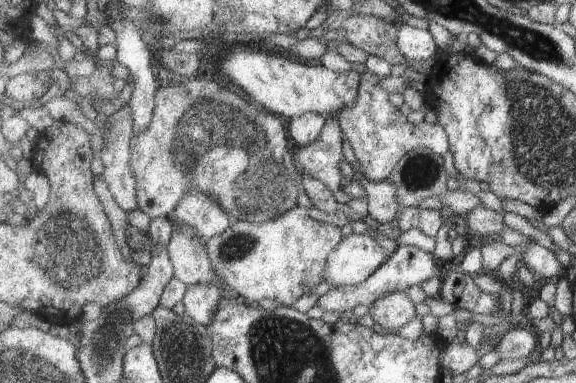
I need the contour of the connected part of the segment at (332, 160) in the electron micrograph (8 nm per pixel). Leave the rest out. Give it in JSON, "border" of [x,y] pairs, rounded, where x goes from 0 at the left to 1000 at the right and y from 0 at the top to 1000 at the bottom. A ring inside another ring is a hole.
{"border":[[[587,300],[569,303],[563,339],[549,371],[526,384],[509,379],[510,431],[583,501],[599,478],[590,449],[590,423],[597,418],[594,360],[599,360],[599,350]]]}

